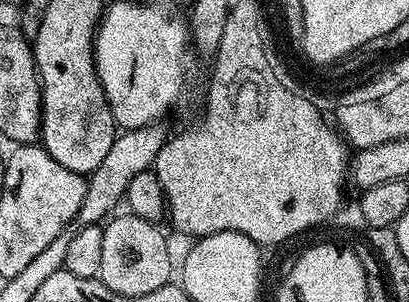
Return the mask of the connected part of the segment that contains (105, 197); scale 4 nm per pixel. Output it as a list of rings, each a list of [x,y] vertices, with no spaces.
[[[158,122],[142,128],[126,128],[115,137],[111,150],[103,154],[103,162],[99,162],[99,166],[95,166],[95,170],[88,173],[83,202],[77,211],[77,228],[101,224],[114,211],[112,208],[117,203],[122,203],[127,186],[131,186],[131,178],[152,169],[155,158],[167,139],[167,131],[165,132],[163,125],[164,123]]]

